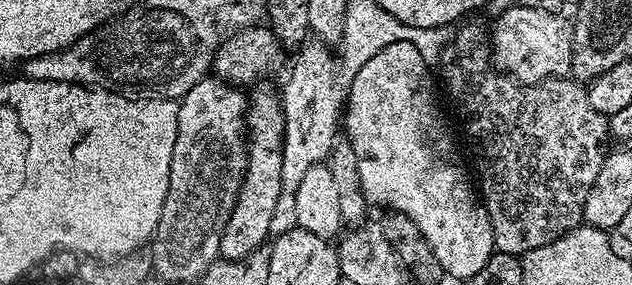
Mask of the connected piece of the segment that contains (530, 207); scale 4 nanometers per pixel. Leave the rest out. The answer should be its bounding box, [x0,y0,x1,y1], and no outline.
[443,24,610,255]

